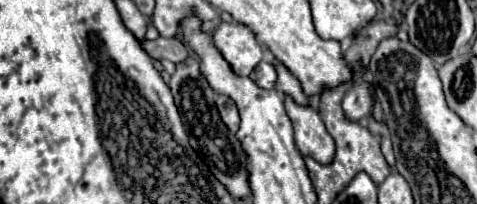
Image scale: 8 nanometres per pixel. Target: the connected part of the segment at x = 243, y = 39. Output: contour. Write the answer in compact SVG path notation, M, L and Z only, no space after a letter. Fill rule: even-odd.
M244 24L218 26L214 30L212 42L238 76L248 76L264 58L262 44Z

